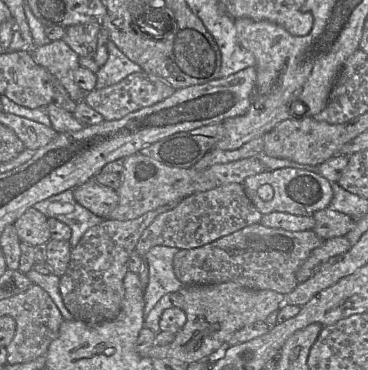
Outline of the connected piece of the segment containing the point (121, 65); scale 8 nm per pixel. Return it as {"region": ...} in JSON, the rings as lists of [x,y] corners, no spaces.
{"region":[[[111,40],[107,43],[108,59],[96,73],[95,89],[103,89],[114,85],[132,73],[143,71],[131,61]]]}

